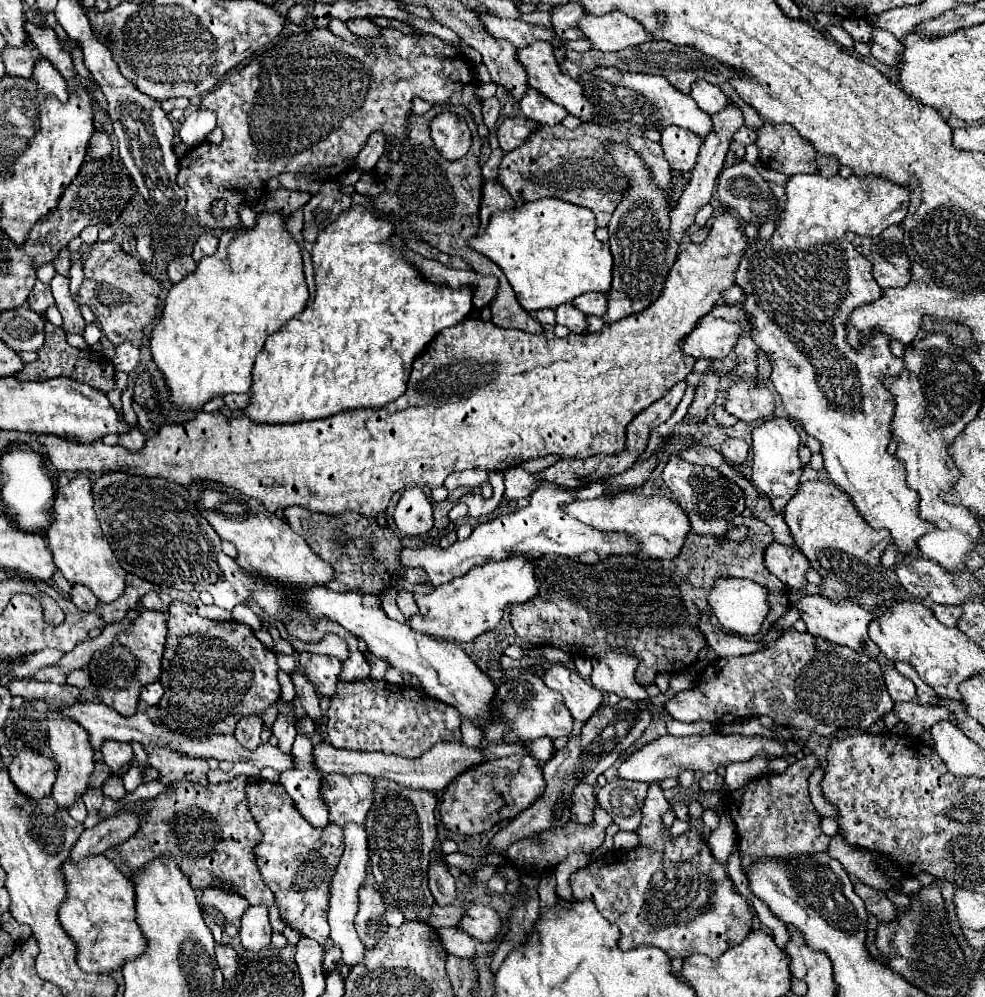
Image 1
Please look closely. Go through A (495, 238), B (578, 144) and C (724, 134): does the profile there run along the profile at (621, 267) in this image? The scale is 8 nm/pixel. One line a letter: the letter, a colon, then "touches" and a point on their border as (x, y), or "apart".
A: touches (612, 266)
B: touches (624, 173)
C: touches (669, 228)

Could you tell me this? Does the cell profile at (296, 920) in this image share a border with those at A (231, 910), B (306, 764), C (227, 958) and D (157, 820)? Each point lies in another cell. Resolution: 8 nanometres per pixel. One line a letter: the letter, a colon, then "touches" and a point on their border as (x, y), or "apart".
A: apart
B: touches (299, 810)
C: apart
D: touches (255, 857)

